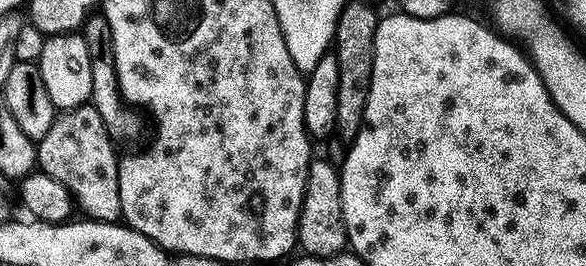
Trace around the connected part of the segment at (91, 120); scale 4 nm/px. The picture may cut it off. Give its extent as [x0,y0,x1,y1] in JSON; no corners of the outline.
[38,107,122,223]

